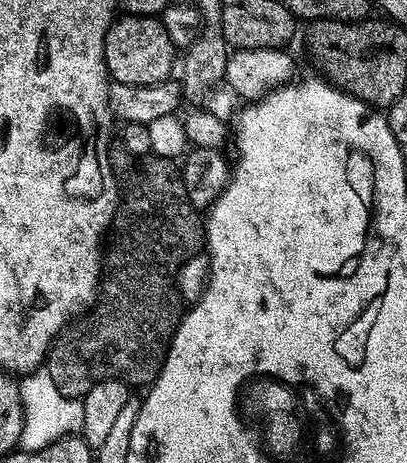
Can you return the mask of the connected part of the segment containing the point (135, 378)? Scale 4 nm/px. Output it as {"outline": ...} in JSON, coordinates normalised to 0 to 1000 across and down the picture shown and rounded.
{"outline":[[[300,311],[278,315],[265,324],[265,354],[280,365],[295,425],[256,549],[241,639],[219,674],[174,695],[133,732],[108,784],[113,806],[130,812],[135,829],[182,855],[256,821],[283,816],[322,838],[359,838],[388,814],[452,676],[452,646],[437,611],[442,585],[501,531],[501,471],[464,430],[440,352],[371,330],[319,333]]]}

